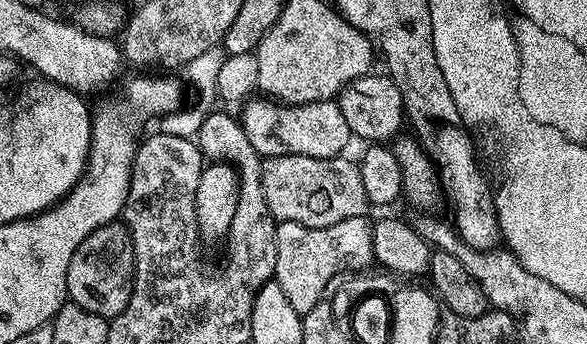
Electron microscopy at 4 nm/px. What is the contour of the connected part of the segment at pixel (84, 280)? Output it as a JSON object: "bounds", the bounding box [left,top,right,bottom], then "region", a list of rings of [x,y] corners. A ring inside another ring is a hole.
{"bounds":[66,222,134,321],"region":[[[125,222],[105,223],[96,228],[76,249],[68,265],[66,293],[69,302],[96,313],[107,321],[115,319],[128,305],[134,288],[134,246],[132,233]]]}

